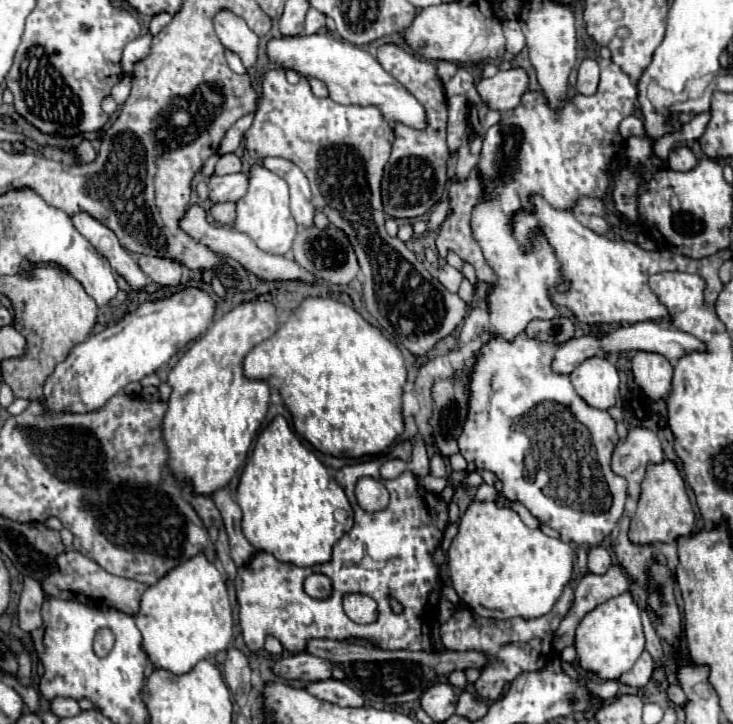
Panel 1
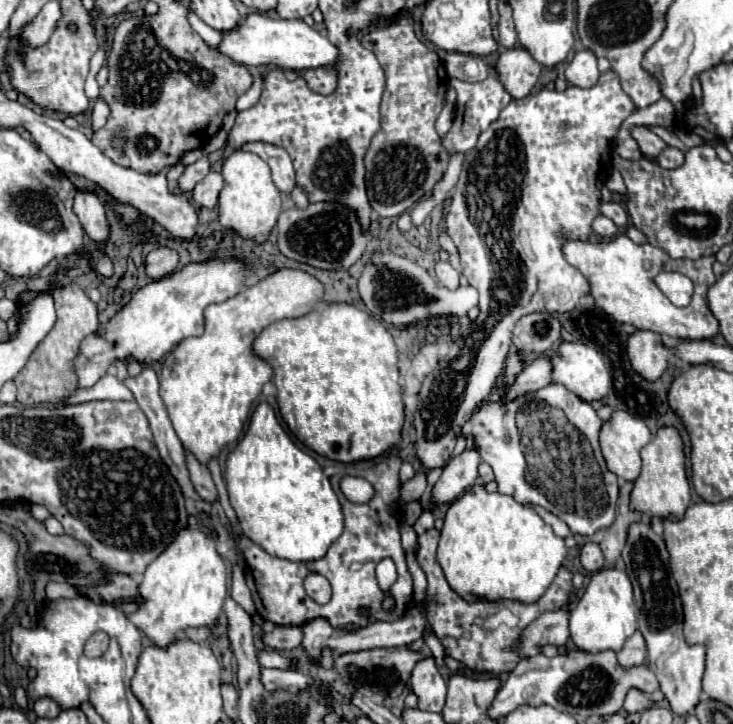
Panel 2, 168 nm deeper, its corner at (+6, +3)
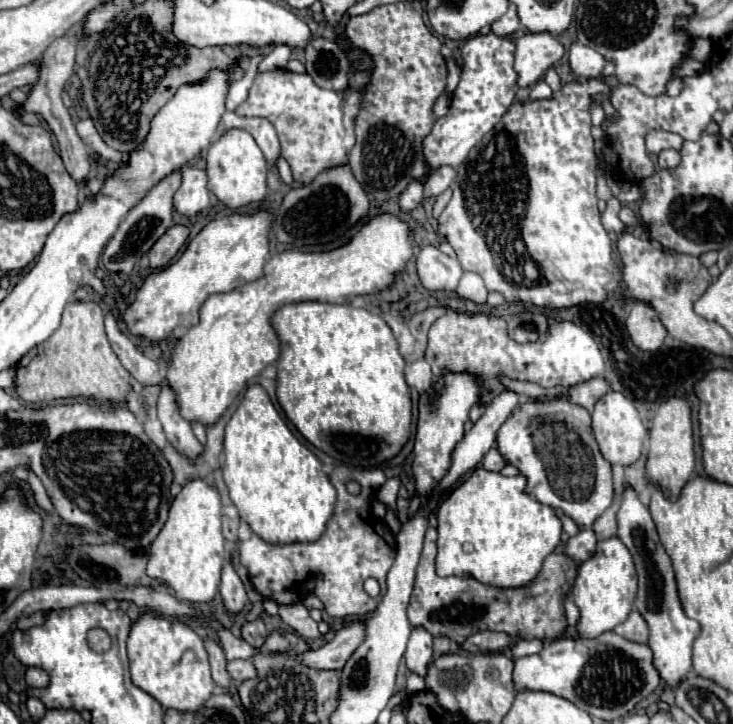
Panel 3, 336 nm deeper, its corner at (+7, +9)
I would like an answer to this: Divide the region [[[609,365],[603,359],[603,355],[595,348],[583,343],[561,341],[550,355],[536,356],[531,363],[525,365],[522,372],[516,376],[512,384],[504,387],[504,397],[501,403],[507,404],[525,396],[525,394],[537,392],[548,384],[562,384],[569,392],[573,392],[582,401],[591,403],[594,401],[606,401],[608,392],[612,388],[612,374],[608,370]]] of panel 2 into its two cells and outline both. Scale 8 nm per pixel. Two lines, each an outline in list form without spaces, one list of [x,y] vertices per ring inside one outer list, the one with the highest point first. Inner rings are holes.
[[[561,341],[550,354],[552,363],[551,383],[562,384],[569,392],[573,392],[582,401],[591,403],[594,401],[606,401],[608,392],[612,388],[612,374],[608,370],[609,365],[603,359],[603,355],[595,348],[583,343]]]
[[[550,355],[536,356],[531,363],[525,365],[522,372],[516,376],[512,384],[504,387],[504,397],[501,403],[507,404],[525,396],[525,394],[537,392],[541,388],[551,384],[552,363]]]

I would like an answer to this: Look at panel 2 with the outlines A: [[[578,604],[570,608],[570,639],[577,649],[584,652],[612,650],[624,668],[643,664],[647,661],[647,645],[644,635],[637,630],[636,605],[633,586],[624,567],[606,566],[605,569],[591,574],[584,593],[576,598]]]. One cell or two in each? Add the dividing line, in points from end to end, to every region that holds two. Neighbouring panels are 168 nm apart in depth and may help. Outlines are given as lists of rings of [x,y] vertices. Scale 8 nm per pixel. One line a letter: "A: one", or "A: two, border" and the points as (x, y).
A: two, border (636, 628), (623, 642), (617, 653)

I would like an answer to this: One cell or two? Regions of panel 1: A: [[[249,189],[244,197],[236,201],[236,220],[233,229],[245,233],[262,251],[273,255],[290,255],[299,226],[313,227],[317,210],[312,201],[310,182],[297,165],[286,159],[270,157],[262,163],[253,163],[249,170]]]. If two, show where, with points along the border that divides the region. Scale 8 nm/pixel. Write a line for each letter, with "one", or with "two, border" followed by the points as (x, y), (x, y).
A: two, border (262, 163), (286, 183), (291, 216), (299, 225)

